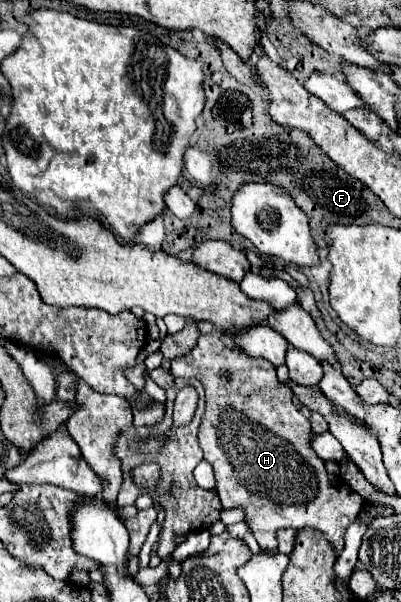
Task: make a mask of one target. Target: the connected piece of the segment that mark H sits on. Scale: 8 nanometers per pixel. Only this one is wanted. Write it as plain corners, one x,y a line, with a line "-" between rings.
202,334
190,354
172,360
170,370
174,376
196,378
204,384
206,410
200,422
200,448
204,450
204,460
208,460
214,468
218,482
216,492
222,506
242,506
246,510
246,522
260,548
276,548
278,528
300,530
310,526
320,530
336,552
340,552
344,548
344,532
364,508
364,500
344,480
338,484
332,480
332,474
326,472
324,460
310,448
310,420
294,406
292,390
280,384
276,368
264,358
250,358
238,348
226,346
218,334

